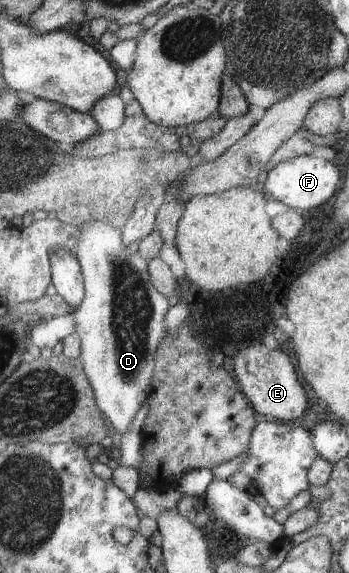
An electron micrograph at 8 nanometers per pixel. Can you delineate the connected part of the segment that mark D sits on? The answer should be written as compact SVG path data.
M89 222L81 227L80 241L75 248L75 257L81 266L87 298L75 313L75 332L81 340L80 360L96 390L96 399L105 418L120 435L127 434L135 422L137 412L146 406L148 393L152 390L156 373L156 356L167 332L165 318L171 310L169 297L161 294L153 284L148 269L148 260L139 252L131 250L120 228L109 228L107 222Z

